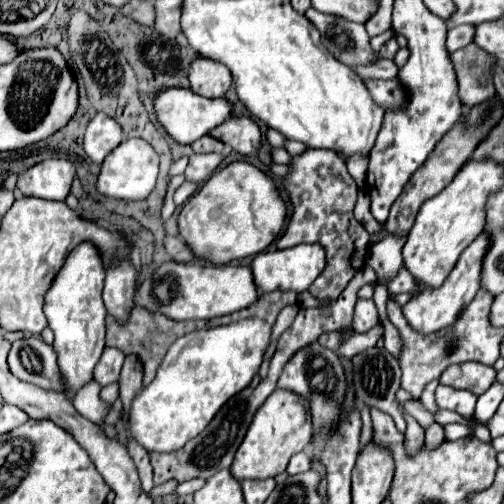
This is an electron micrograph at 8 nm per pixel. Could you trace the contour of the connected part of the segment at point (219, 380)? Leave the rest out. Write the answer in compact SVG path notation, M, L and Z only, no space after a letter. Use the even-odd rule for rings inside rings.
M246 318L232 322L228 326L196 330L178 338L166 352L162 364L156 370L156 378L150 386L142 388L132 402L130 410L130 434L150 452L174 452L182 448L188 440L196 438L216 412L228 402L234 394L248 388L254 374L260 370L264 354L272 342L272 326L258 318Z

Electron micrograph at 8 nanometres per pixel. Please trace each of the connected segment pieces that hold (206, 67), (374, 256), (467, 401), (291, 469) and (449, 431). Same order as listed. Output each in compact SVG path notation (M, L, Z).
M198 56L188 70L190 90L204 98L222 98L232 84L232 76L224 64L216 64Z
M386 234L378 244L374 244L368 252L366 264L372 266L378 278L392 278L402 266L402 246L406 236Z
M440 384L434 392L434 400L436 400L438 408L458 412L464 418L472 418L472 414L474 414L476 396L472 392L464 392L464 390L456 390L452 386L442 386Z
M300 452L300 454L296 454L296 456L292 456L292 460L290 460L290 464L288 464L288 474L300 474L300 472L306 472L306 470L310 470L310 464L312 464L312 460L310 460L310 456L306 454L306 452Z
M446 424L444 432L446 432L446 440L460 440L460 438L466 438L472 434L472 430L464 428L462 424Z

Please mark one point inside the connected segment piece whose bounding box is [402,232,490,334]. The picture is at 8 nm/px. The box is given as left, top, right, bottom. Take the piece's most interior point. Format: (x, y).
(434, 308)

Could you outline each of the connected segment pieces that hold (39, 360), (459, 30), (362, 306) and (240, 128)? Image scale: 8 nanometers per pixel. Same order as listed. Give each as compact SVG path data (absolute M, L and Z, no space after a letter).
M38 336L16 340L8 354L8 366L20 380L28 384L44 390L64 392L64 378L56 364L54 346L46 344Z
M460 24L460 26L454 26L448 30L448 40L446 40L446 46L450 52L456 52L468 44L474 42L474 32L476 32L476 26L474 24Z
M358 298L356 302L356 310L354 310L354 320L352 320L352 328L356 332L368 332L372 326L378 324L378 310L374 300L364 300Z
M230 116L226 122L212 128L208 134L214 136L216 140L228 144L232 150L236 150L244 156L256 152L260 146L260 128L252 118Z

